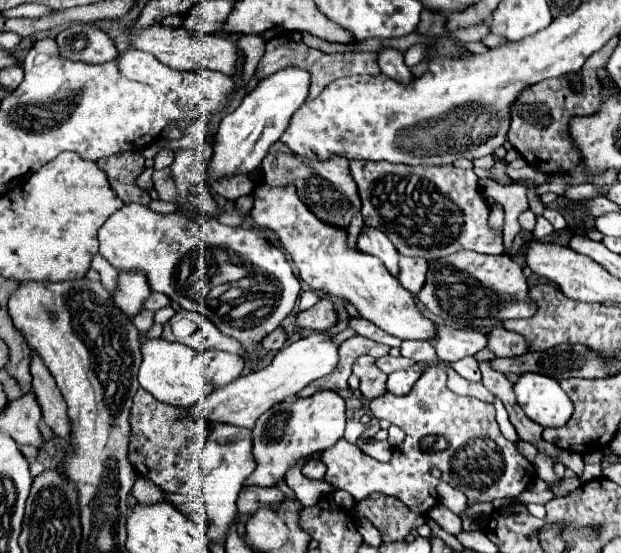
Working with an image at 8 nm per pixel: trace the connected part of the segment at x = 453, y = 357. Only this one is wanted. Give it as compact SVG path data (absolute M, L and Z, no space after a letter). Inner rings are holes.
M437 325L437 339L431 343L437 355L445 361L459 361L471 357L487 347L487 335L475 329L455 329L447 325Z

